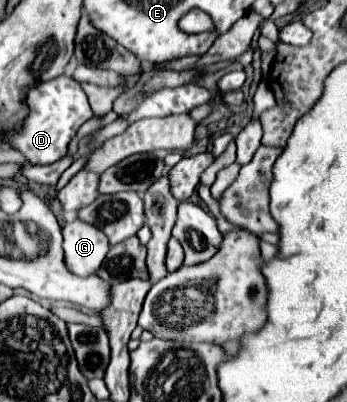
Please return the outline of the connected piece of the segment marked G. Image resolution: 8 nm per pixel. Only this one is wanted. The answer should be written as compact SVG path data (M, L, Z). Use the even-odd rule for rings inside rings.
M80 220L68 222L62 228L62 234L64 234L64 244L62 244L62 248L64 248L64 264L68 266L68 270L72 270L72 274L82 276L82 278L86 278L88 274L96 274L100 264L106 258L108 248L110 248L106 234L102 234L96 226L90 226L90 224L80 222Z

